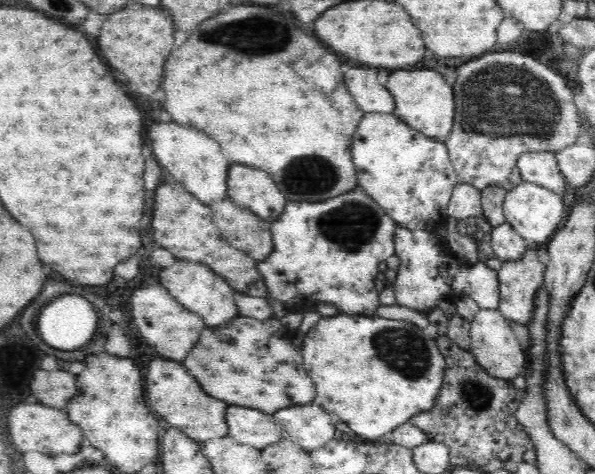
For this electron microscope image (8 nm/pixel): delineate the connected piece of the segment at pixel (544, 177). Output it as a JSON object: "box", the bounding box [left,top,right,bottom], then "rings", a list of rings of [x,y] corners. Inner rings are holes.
{"box":[516,151,573,197],"rings":[[[549,151],[521,153],[516,160],[516,169],[525,181],[546,187],[548,190],[559,193],[561,197],[566,190],[573,188],[566,185],[564,177],[556,167],[555,155]]]}

